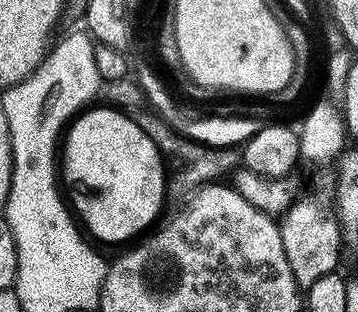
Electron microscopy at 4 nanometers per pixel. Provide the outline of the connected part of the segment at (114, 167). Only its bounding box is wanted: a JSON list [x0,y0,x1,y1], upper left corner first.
[61,107,169,244]

